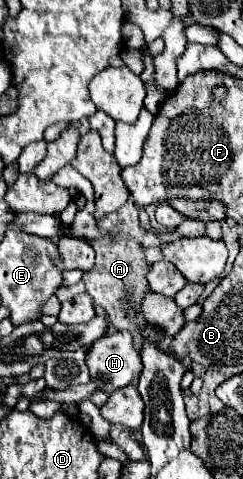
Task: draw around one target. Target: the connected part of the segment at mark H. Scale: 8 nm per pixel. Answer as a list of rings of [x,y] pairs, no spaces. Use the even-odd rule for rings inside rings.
[[[113,332],[103,340],[93,342],[85,362],[89,366],[91,380],[107,394],[129,384],[137,384],[143,368],[129,332]]]

